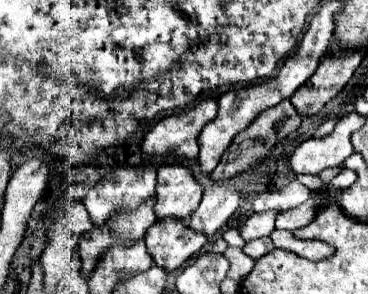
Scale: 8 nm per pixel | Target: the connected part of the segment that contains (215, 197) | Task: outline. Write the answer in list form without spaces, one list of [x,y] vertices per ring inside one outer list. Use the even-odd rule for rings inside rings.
[[[213,184],[203,192],[203,200],[189,218],[189,228],[207,234],[209,238],[227,224],[239,206],[239,192],[221,184]]]

